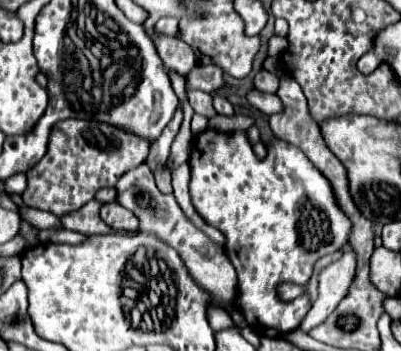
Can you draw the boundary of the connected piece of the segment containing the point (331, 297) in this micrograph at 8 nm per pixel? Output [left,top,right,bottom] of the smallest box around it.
[301,253,355,331]

